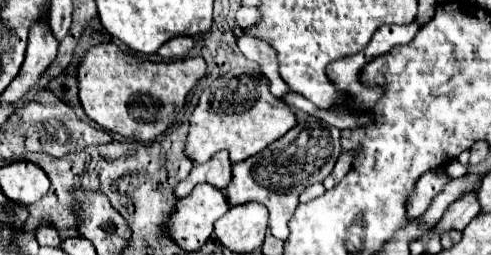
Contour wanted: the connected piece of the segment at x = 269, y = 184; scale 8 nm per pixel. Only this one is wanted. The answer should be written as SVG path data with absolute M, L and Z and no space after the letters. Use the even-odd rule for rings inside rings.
M307 117L305 123L295 125L281 139L271 143L265 151L233 165L233 181L225 187L225 199L229 205L241 205L247 201L263 203L269 209L269 229L277 239L289 235L289 219L299 205L299 195L307 185L321 183L335 167L341 155L339 129L327 125L319 117Z

